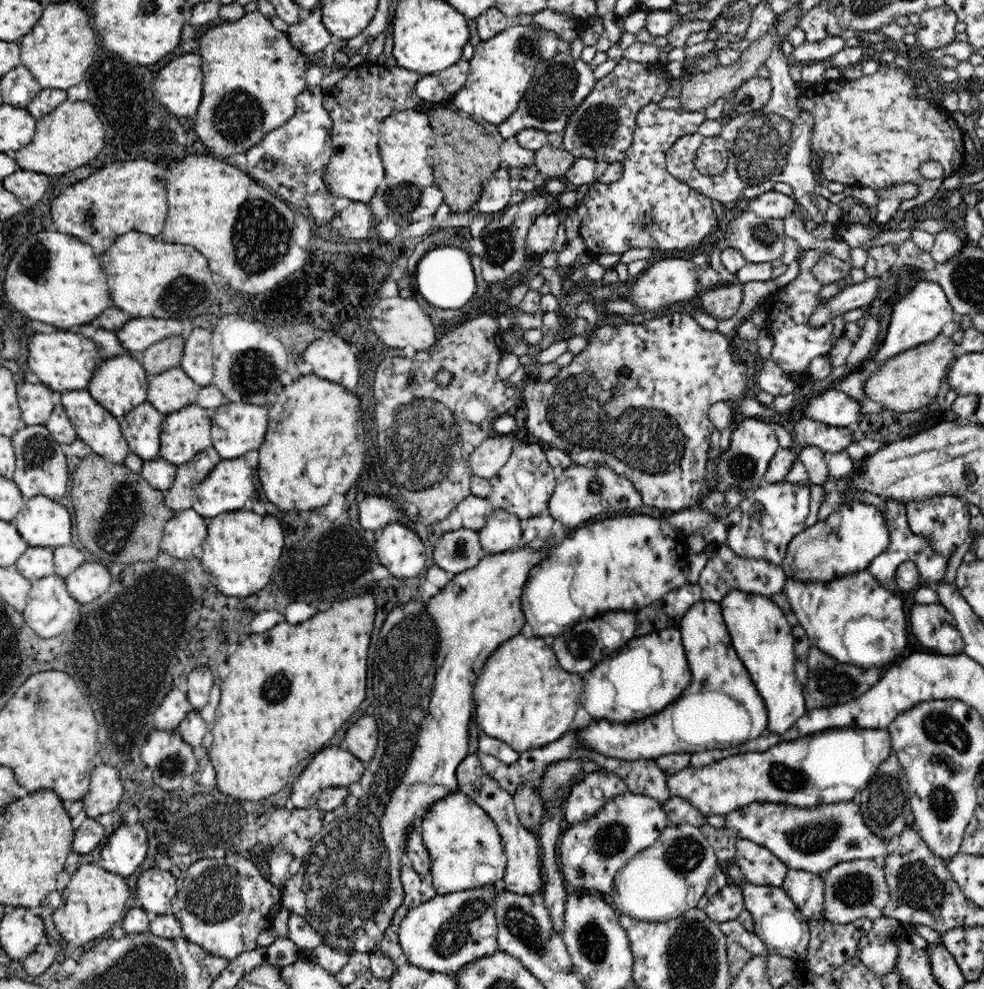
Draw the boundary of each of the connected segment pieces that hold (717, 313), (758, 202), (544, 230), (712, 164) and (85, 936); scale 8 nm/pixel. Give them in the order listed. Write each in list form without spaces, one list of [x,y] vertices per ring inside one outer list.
[[[734,284],[719,287],[716,290],[706,290],[700,296],[702,308],[710,316],[715,316],[717,320],[728,320],[732,318],[743,301],[743,285]]]
[[[774,189],[749,199],[747,210],[758,217],[784,219],[798,212],[798,204],[794,197],[775,191]]]
[[[546,214],[536,218],[527,234],[528,251],[544,253],[554,246],[558,230],[562,229],[559,214]]]
[[[721,136],[704,137],[694,159],[704,176],[718,176],[727,169],[727,143]]]
[[[86,864],[76,869],[62,893],[61,903],[52,915],[56,931],[64,940],[84,946],[86,942],[108,932],[118,920],[124,919],[130,888],[123,876],[112,874],[94,864]]]

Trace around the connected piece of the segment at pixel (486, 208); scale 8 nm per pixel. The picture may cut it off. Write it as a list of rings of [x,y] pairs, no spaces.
[[[497,168],[489,178],[486,188],[483,190],[482,198],[474,206],[477,212],[492,214],[504,210],[510,202],[510,196],[512,196],[509,184],[508,168]]]

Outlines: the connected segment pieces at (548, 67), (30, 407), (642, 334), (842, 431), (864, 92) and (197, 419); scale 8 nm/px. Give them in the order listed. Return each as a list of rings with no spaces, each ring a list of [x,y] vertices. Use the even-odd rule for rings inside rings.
[[[560,53],[550,60],[538,63],[534,79],[518,108],[502,124],[497,125],[498,132],[507,139],[515,137],[521,130],[527,128],[537,128],[547,133],[564,130],[568,116],[572,116],[574,108],[588,96],[596,80],[590,62],[587,63],[580,58],[574,59],[570,55]]]
[[[23,382],[17,385],[21,418],[26,425],[46,425],[54,411],[53,390],[45,384]]]
[[[685,312],[640,324],[593,326],[586,333],[586,347],[572,356],[568,365],[560,367],[556,376],[544,383],[532,379],[525,384],[528,433],[548,449],[562,450],[576,465],[610,467],[633,483],[646,506],[674,512],[699,506],[710,436],[715,430],[708,417],[709,408],[715,402],[744,396],[748,384],[746,367],[732,359],[731,343],[716,329],[702,329]]]
[[[805,415],[796,422],[792,434],[798,446],[816,446],[826,455],[844,451],[854,443],[847,427],[829,426]]]
[[[882,64],[880,70],[872,76],[862,76],[858,80],[845,82],[827,80],[821,85],[811,86],[799,96],[799,107],[815,116],[815,127],[811,140],[813,150],[822,150],[822,174],[832,182],[841,182],[846,186],[870,186],[879,191],[896,185],[912,183],[916,185],[916,196],[900,200],[900,206],[892,218],[892,224],[898,226],[907,216],[906,212],[914,206],[928,202],[940,189],[942,181],[924,178],[920,166],[928,161],[938,161],[944,169],[943,177],[952,176],[962,166],[964,160],[964,140],[962,131],[956,124],[956,117],[938,106],[932,106],[926,100],[914,98],[914,73],[910,70]]]
[[[195,402],[166,415],[161,427],[160,457],[177,466],[183,465],[213,445],[211,416],[211,410]]]

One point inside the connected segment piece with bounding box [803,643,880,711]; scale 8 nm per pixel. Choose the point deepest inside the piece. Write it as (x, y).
(829, 683)

